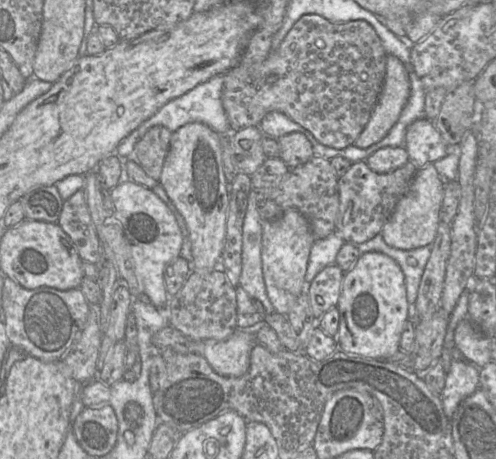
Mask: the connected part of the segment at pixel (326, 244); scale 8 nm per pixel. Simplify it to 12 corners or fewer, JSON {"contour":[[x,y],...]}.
{"contour":[[338,232],[315,240],[305,275],[310,283],[336,263],[345,241]]}

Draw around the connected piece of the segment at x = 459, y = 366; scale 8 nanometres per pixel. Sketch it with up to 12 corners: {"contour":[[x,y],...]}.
{"contour":[[452,360],[440,395],[450,419],[479,389],[479,368]]}

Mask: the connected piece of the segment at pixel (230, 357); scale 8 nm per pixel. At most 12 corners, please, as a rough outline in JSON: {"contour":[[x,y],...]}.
{"contour":[[254,328],[223,340],[196,341],[221,376],[240,377],[257,343]]}

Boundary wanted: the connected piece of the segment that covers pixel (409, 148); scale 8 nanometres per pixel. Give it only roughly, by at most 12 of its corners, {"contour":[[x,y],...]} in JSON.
{"contour":[[434,121],[407,127],[404,148],[418,168],[451,152]]}

